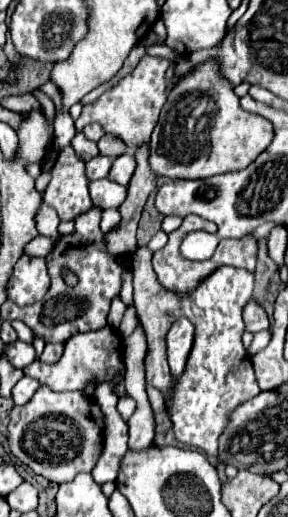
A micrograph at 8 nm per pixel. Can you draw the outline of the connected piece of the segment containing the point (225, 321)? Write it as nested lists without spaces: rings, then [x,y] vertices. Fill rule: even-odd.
[[[138,248],[134,252],[132,272],[134,306],[138,310],[138,320],[148,342],[148,352],[144,358],[146,384],[162,390],[166,402],[170,404],[170,420],[174,424],[176,438],[200,448],[206,456],[218,456],[218,438],[224,432],[232,410],[240,402],[246,402],[248,398],[260,394],[252,370],[252,360],[242,346],[242,308],[252,296],[254,274],[248,270],[222,266],[214,274],[210,274],[194,292],[178,296],[160,286],[156,272],[152,270],[152,252],[148,248]],[[180,316],[192,320],[192,324],[196,326],[196,336],[186,368],[176,380],[174,392],[168,394],[168,388],[172,386],[172,376],[166,360],[166,334],[172,322]]]

